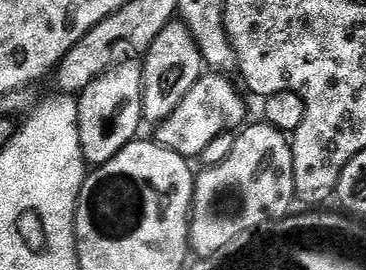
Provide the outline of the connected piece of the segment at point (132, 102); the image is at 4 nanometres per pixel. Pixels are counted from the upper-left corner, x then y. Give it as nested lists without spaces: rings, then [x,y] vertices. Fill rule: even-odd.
[[[138,61],[112,65],[111,69],[89,84],[78,95],[79,135],[83,160],[88,167],[103,166],[121,148],[136,141],[139,125],[144,125],[143,117],[143,68]]]

